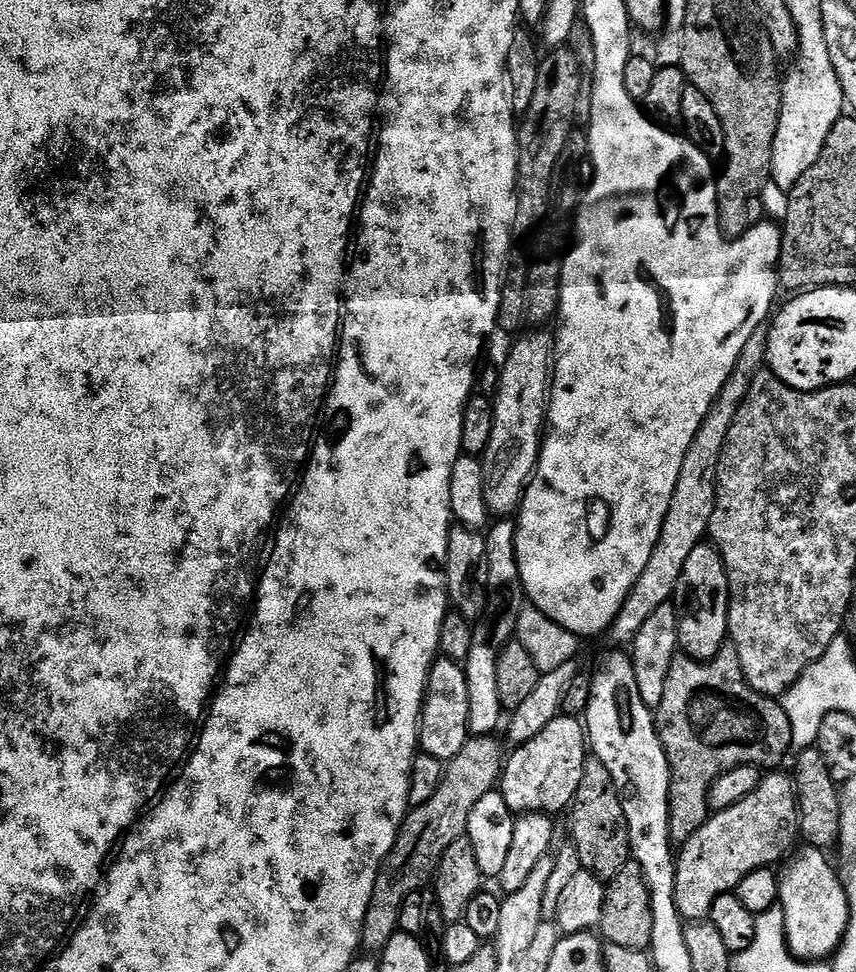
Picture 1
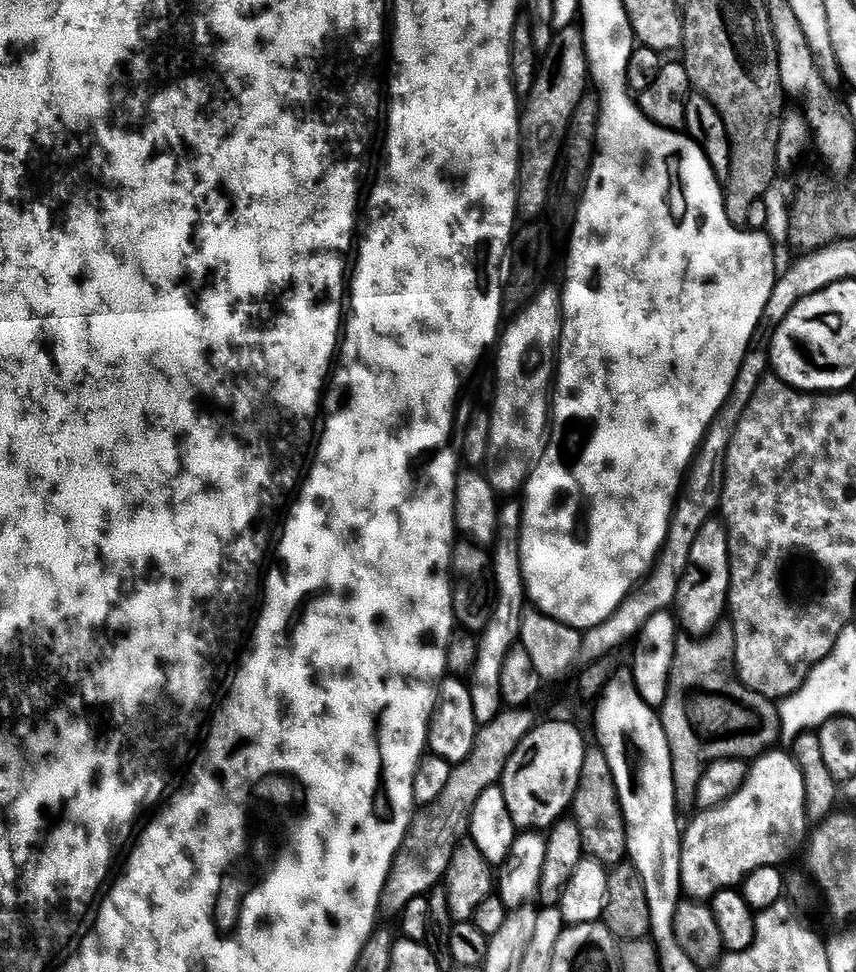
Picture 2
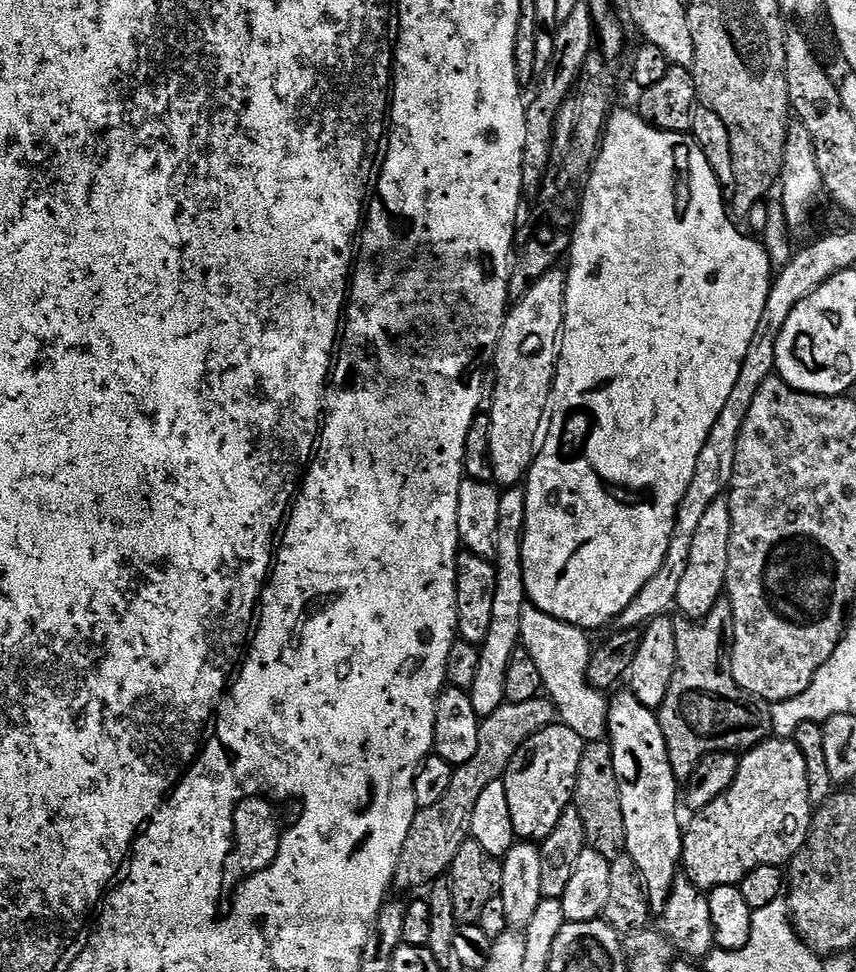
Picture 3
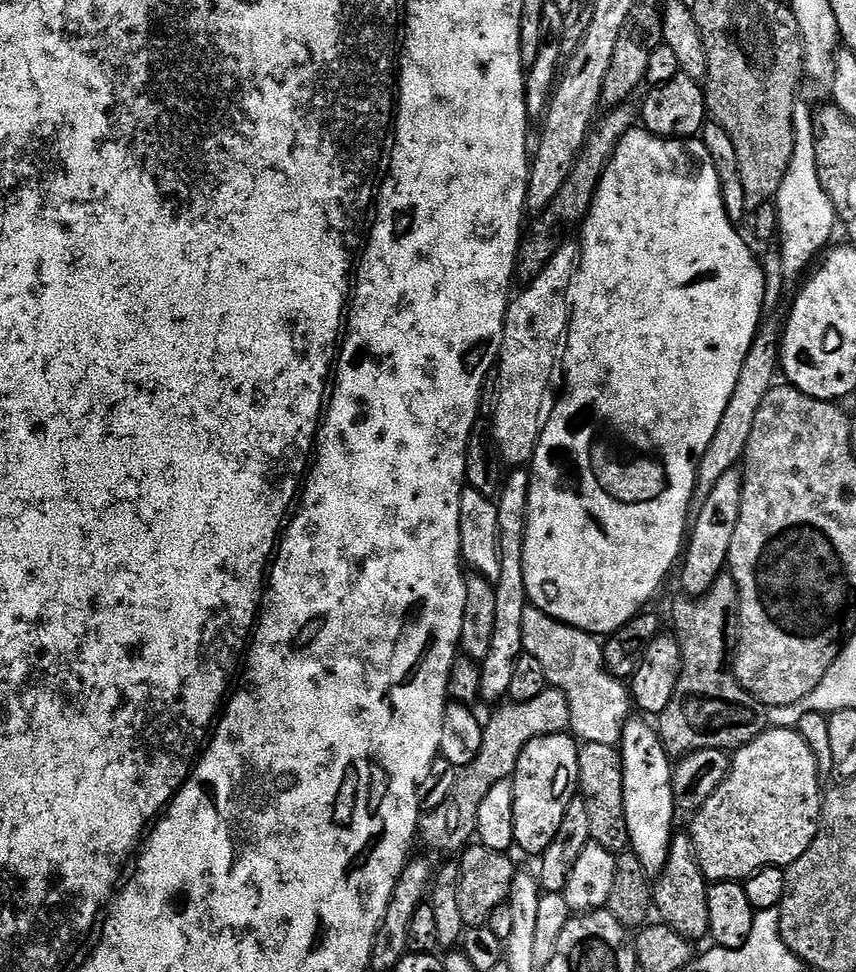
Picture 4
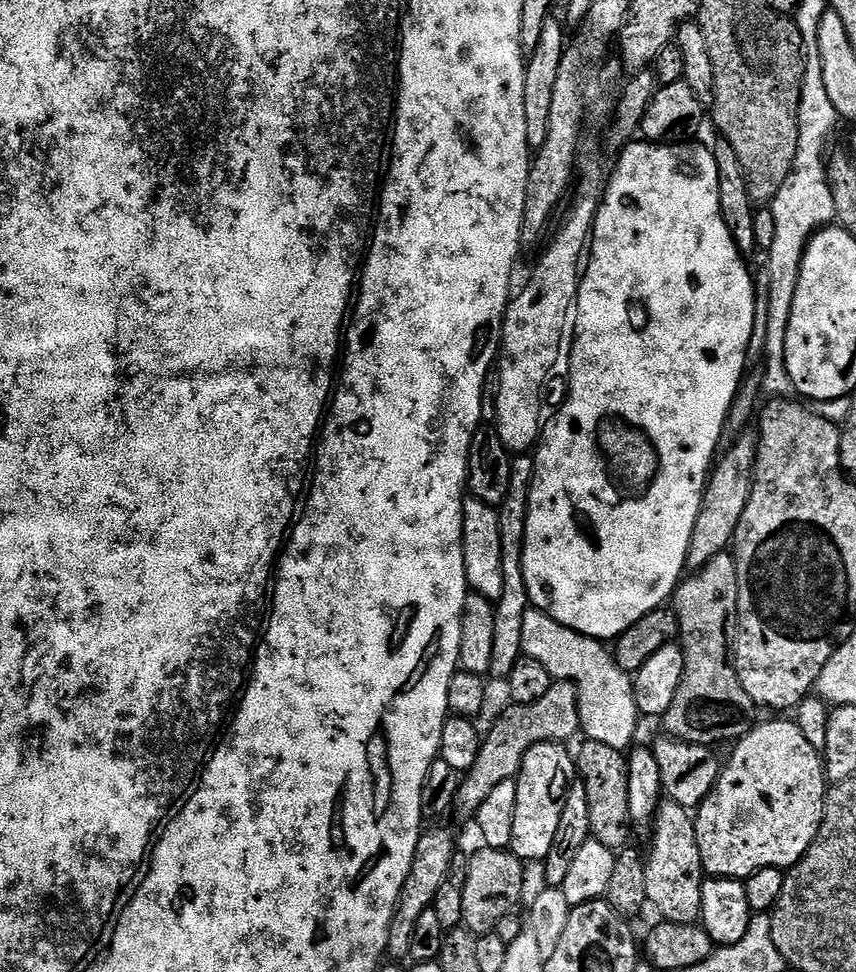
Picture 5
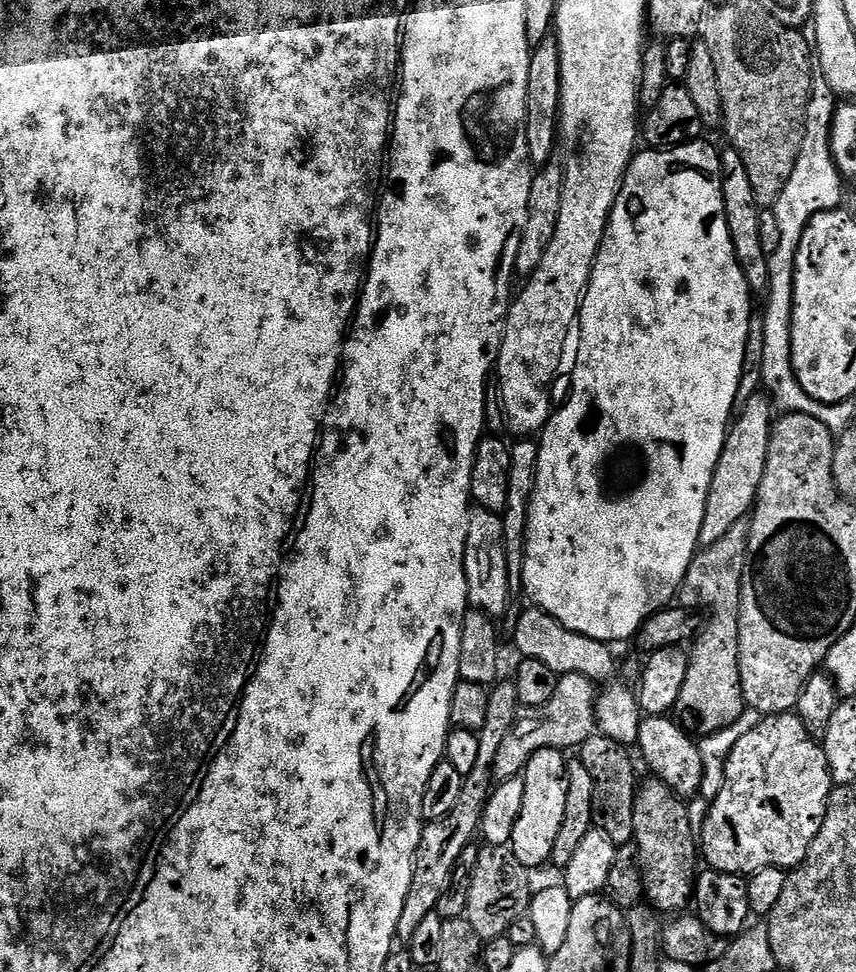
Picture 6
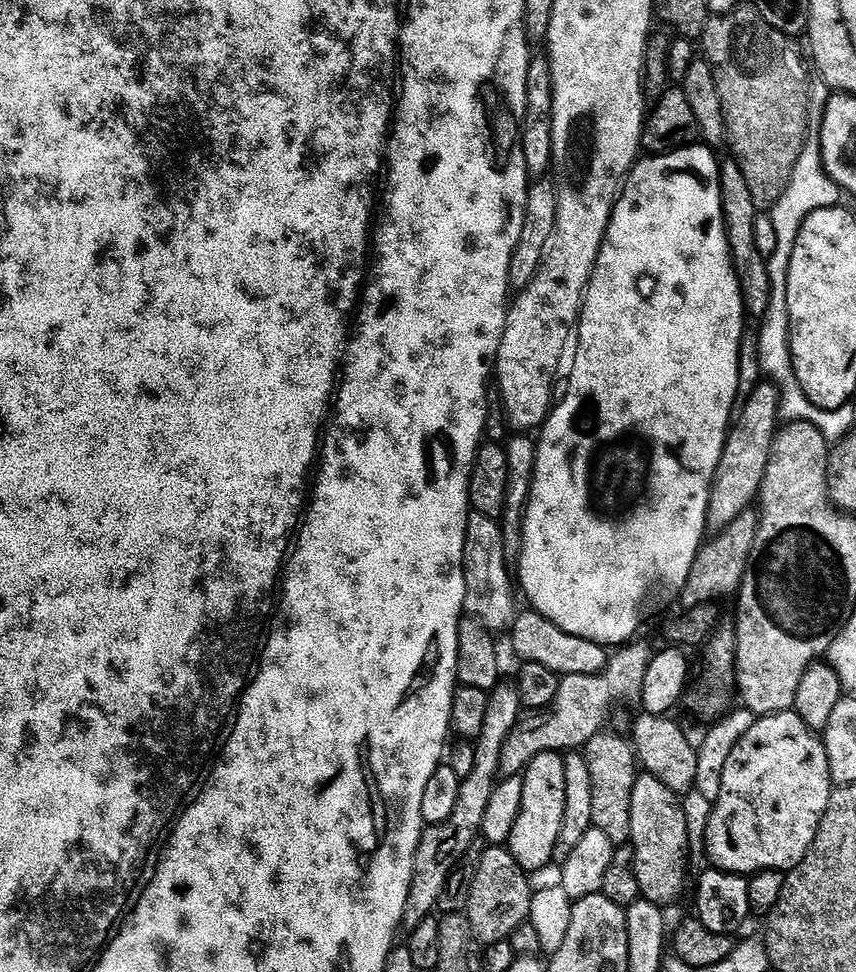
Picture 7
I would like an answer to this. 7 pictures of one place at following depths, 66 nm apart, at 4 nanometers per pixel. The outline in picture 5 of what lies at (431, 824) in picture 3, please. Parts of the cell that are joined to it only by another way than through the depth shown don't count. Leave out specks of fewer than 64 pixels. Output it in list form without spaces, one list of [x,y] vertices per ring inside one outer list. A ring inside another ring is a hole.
[[[558,680],[553,682],[550,690],[546,690],[546,694],[542,698],[538,698],[538,702],[530,702],[529,704],[512,704],[508,709],[497,718],[492,724],[492,729],[487,733],[483,733],[480,741],[480,749],[478,750],[478,758],[475,759],[471,769],[463,773],[460,789],[456,795],[456,803],[454,812],[457,812],[462,819],[470,821],[477,815],[477,812],[483,806],[486,798],[493,793],[494,788],[503,780],[516,780],[520,773],[523,756],[532,746],[538,743],[550,743],[552,741],[568,742],[572,735],[580,732],[580,698],[576,691],[576,685],[569,680]]]

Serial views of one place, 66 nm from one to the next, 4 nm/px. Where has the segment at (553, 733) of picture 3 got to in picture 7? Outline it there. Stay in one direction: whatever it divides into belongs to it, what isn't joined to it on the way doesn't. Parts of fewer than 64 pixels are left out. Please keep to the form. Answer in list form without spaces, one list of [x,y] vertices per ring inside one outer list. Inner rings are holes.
[[[558,752],[540,754],[528,764],[523,775],[522,808],[513,826],[508,849],[528,874],[542,869],[559,845],[566,808],[566,772],[564,756]]]

